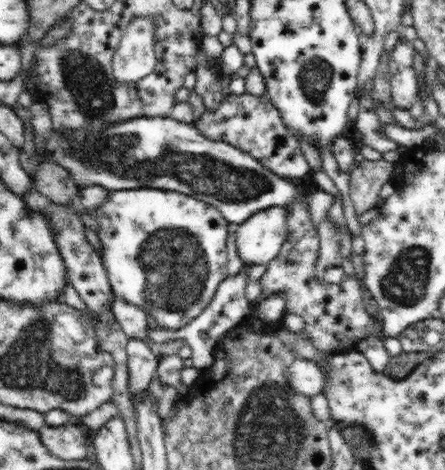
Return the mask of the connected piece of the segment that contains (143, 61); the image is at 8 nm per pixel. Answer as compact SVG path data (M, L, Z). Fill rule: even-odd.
M134 18L124 29L113 55L113 77L121 85L136 83L154 73L154 24L151 18Z

